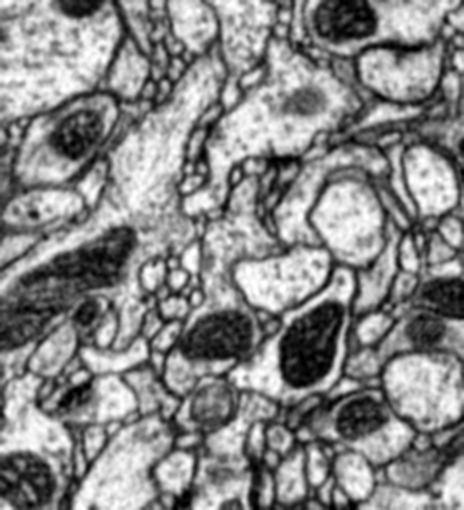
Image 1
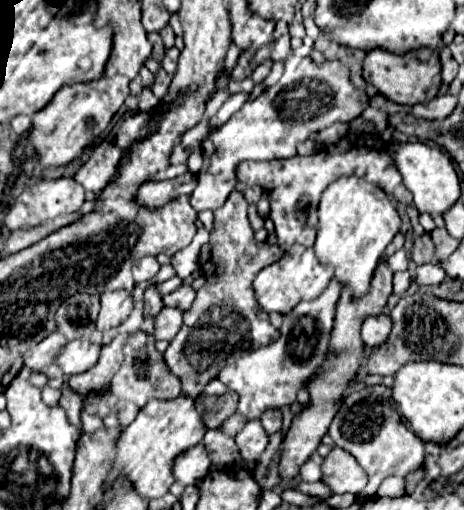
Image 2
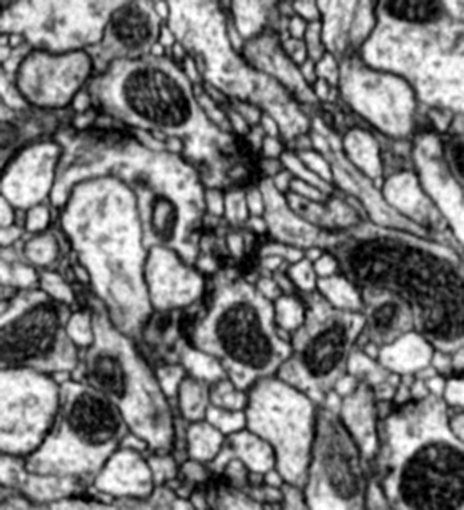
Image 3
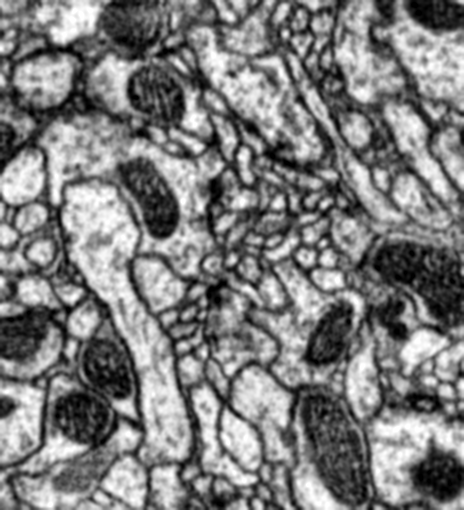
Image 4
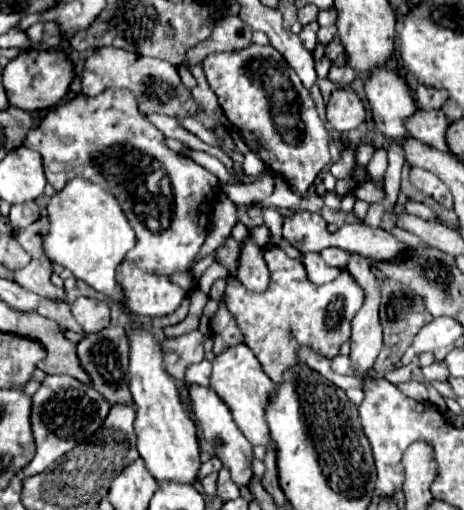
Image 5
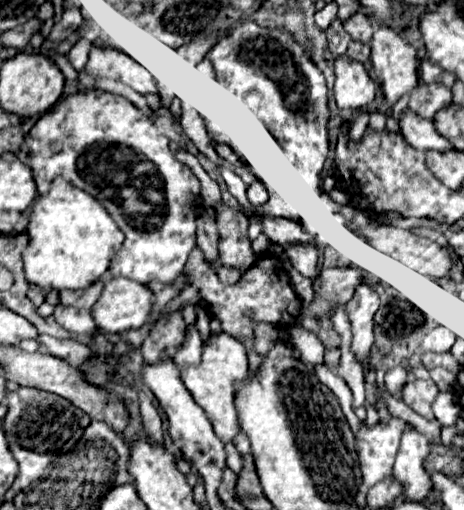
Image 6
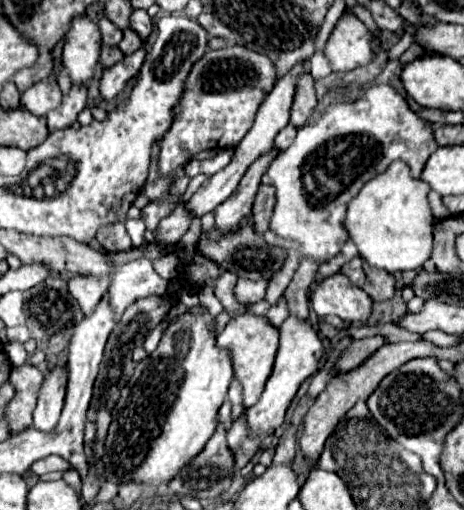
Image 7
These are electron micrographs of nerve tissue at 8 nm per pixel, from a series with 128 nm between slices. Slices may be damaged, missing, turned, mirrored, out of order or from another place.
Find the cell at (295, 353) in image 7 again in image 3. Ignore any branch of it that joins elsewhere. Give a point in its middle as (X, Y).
(258, 456)

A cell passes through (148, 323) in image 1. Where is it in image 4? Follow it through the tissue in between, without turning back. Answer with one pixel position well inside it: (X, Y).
(307, 256)

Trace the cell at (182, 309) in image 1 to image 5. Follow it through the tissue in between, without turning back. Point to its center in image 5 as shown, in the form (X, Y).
(228, 253)

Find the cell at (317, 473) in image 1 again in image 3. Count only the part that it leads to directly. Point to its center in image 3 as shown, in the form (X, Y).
(164, 469)

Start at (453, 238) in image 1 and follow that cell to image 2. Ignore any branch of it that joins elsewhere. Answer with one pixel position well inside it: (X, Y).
(456, 220)

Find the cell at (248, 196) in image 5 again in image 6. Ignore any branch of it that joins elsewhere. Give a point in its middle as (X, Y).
(258, 195)

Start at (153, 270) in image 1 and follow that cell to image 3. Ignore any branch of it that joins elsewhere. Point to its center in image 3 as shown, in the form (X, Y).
(327, 266)

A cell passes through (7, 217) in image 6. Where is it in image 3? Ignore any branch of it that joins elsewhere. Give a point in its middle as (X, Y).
(38, 218)

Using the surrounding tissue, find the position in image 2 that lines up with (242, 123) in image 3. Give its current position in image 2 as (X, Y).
(221, 123)

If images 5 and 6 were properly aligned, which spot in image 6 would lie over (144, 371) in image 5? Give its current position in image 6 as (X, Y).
(133, 386)

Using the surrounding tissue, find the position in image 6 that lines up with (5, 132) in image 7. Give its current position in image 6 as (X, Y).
(463, 125)

